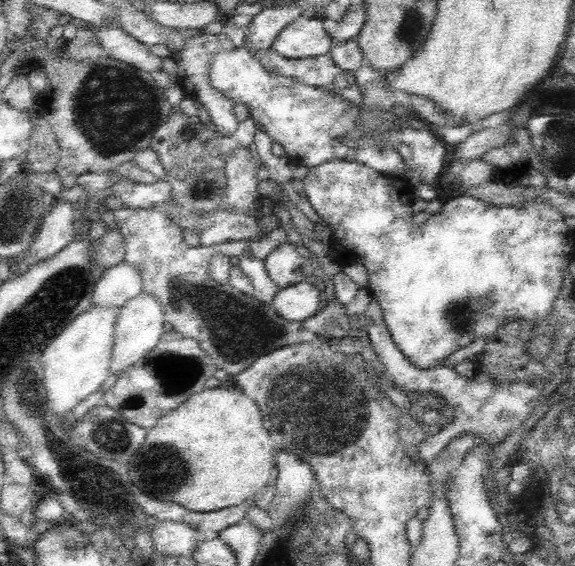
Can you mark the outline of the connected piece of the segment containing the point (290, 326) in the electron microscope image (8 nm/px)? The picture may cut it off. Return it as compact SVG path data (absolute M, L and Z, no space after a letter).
M124 207L113 213L125 241L124 262L140 273L144 293L152 295L160 303L164 321L170 323L180 335L195 339L214 360L217 368L225 369L230 375L238 375L261 355L300 342L300 322L281 318L273 304L265 305L234 289L229 283L214 281L210 275L212 257L222 254L239 258L254 247L252 241L189 247L184 242L183 230L173 224L162 210Z

